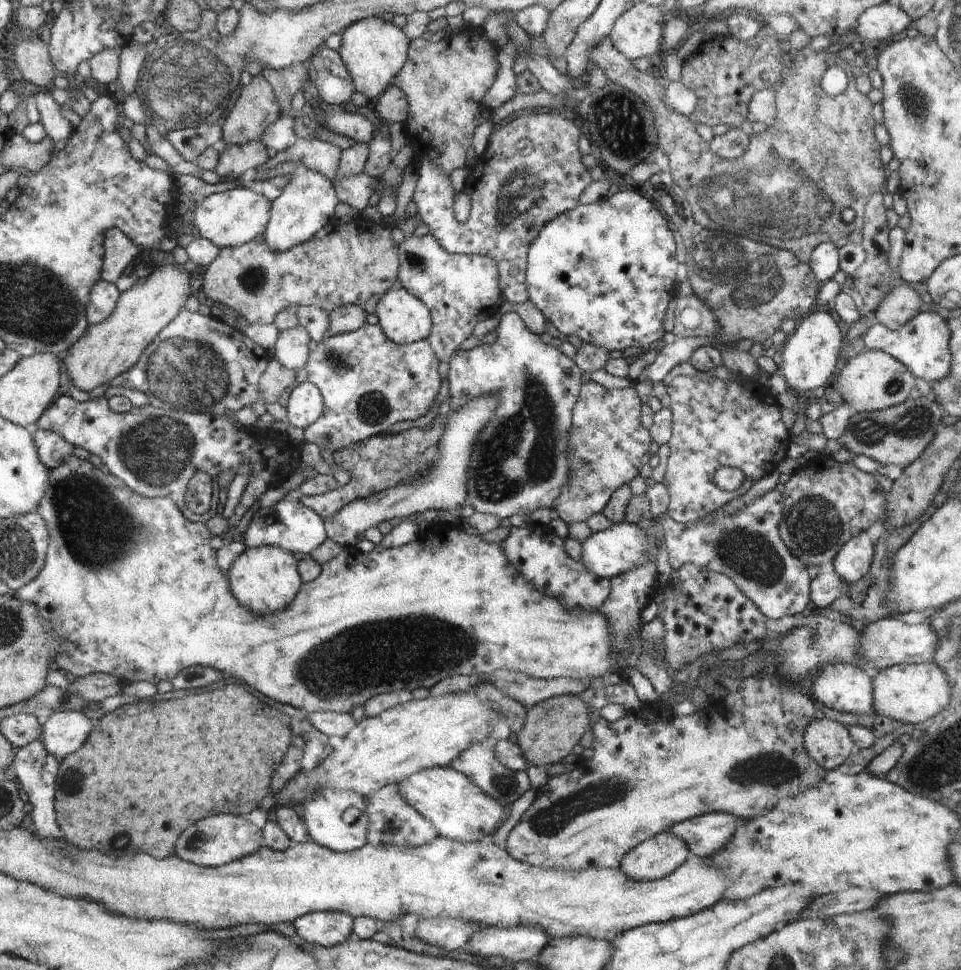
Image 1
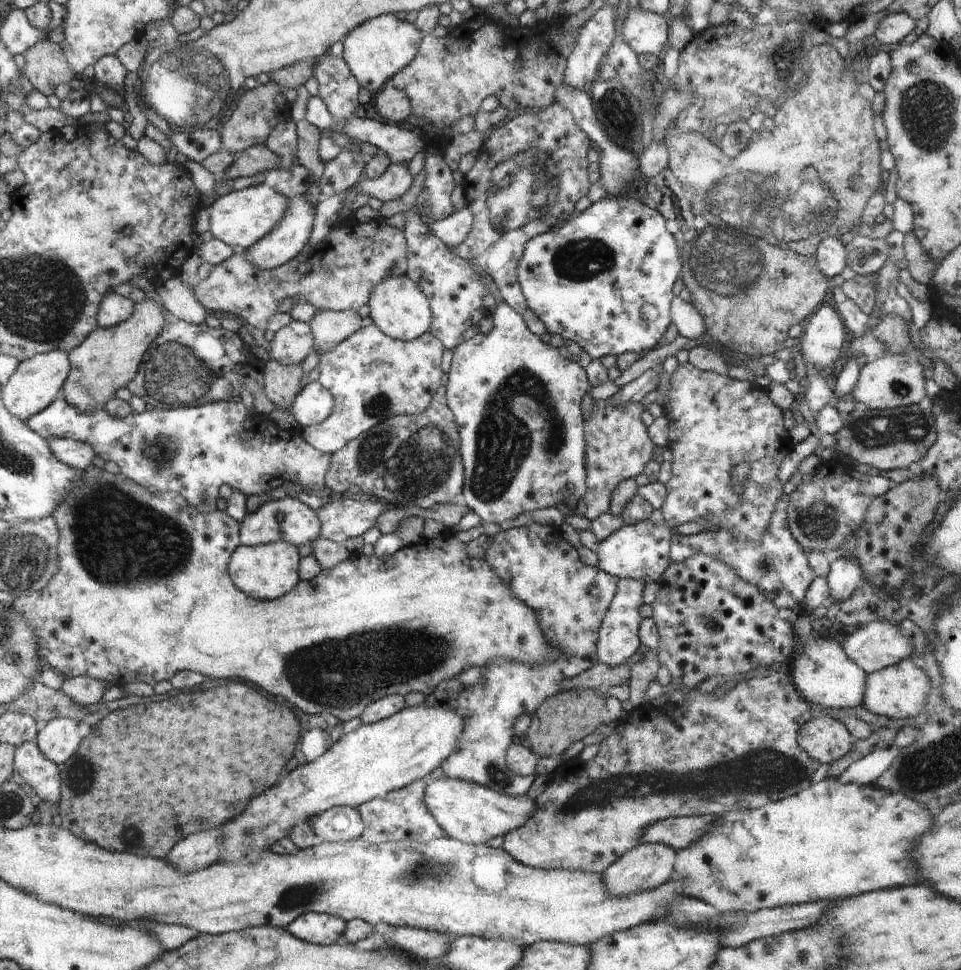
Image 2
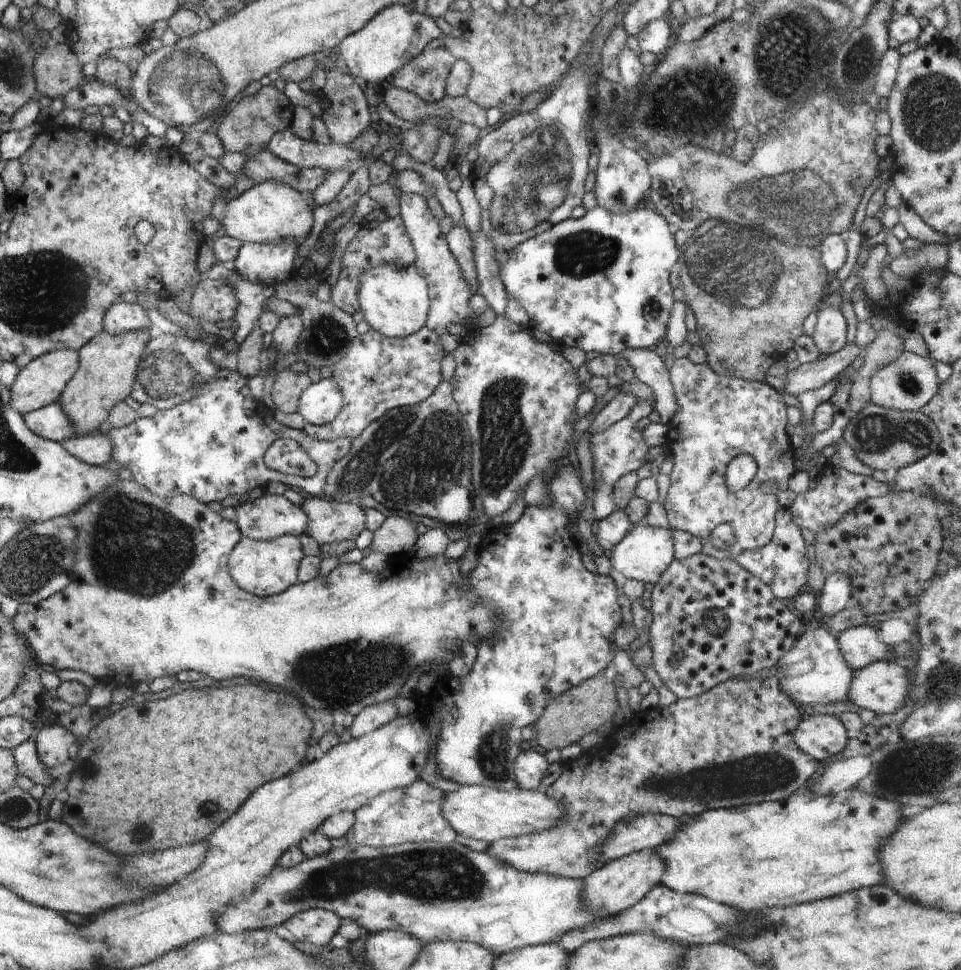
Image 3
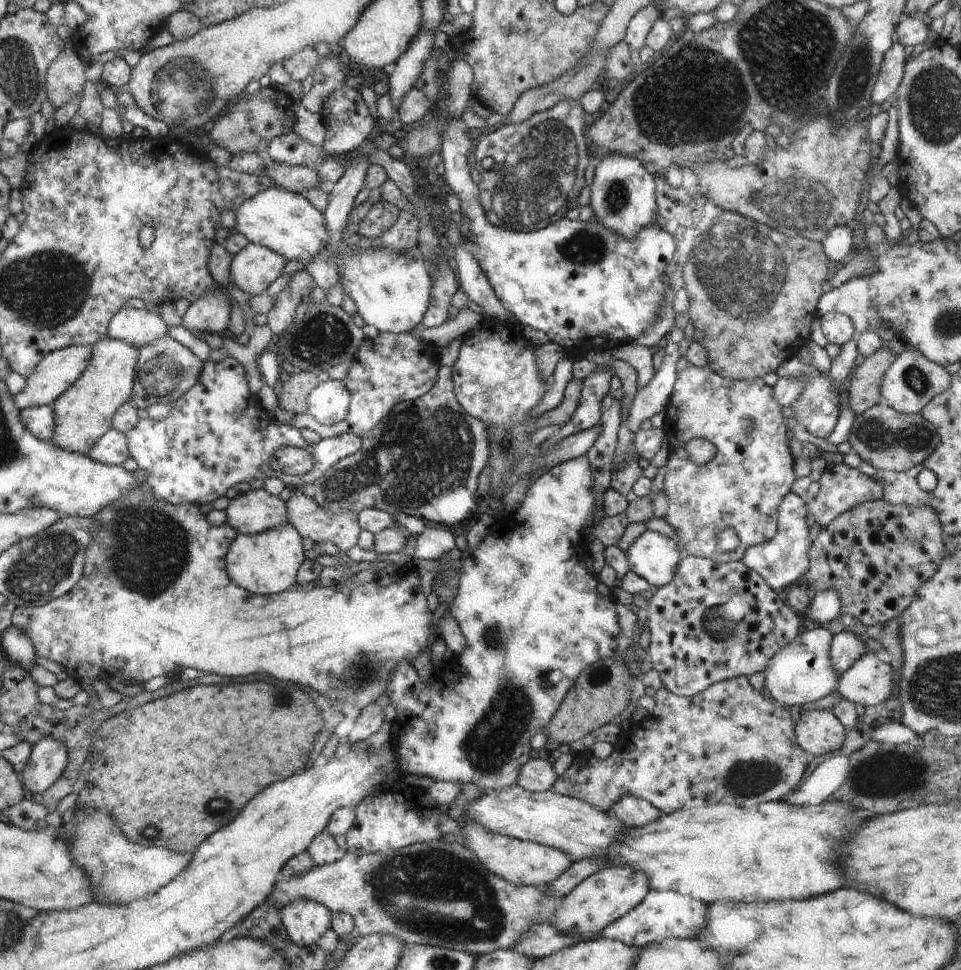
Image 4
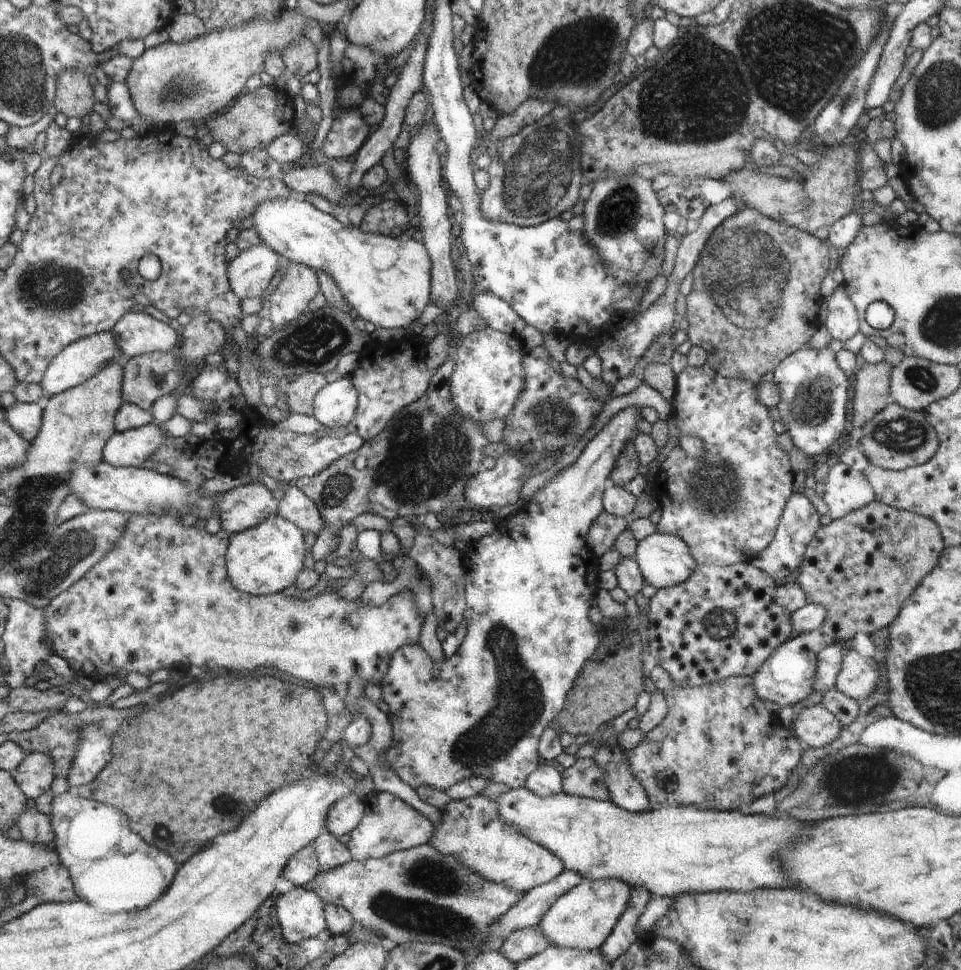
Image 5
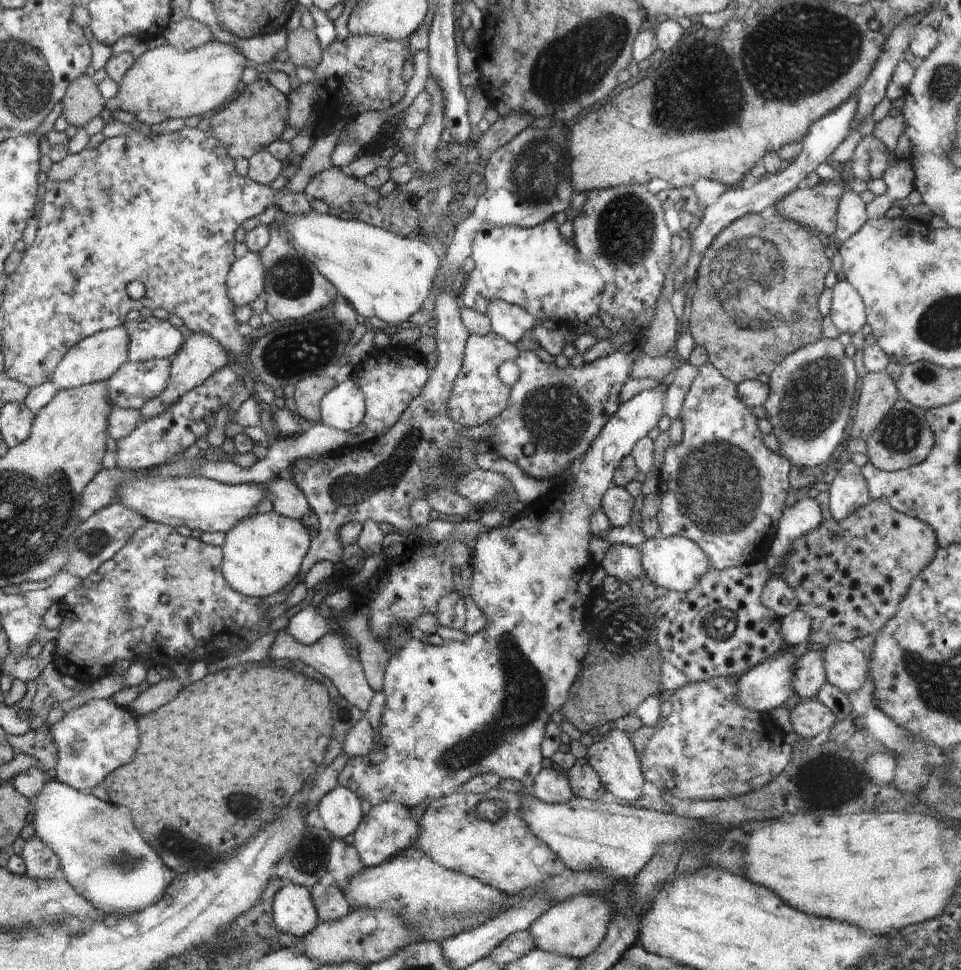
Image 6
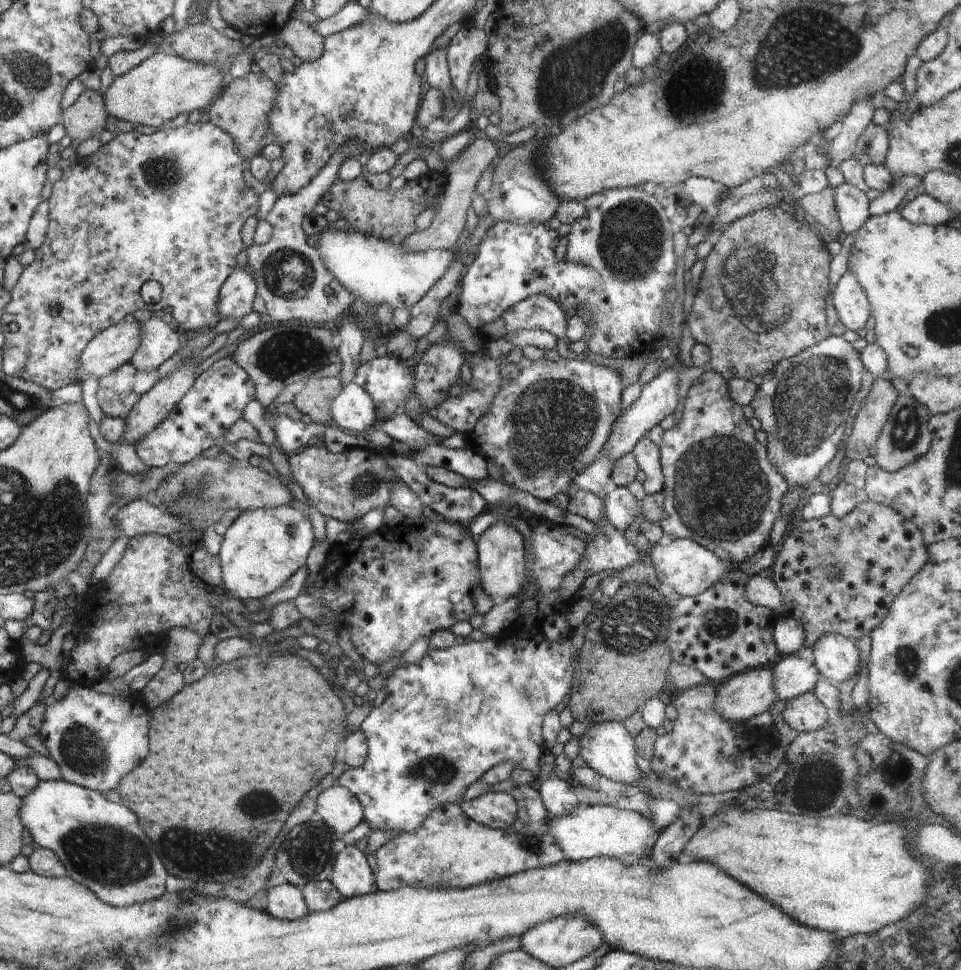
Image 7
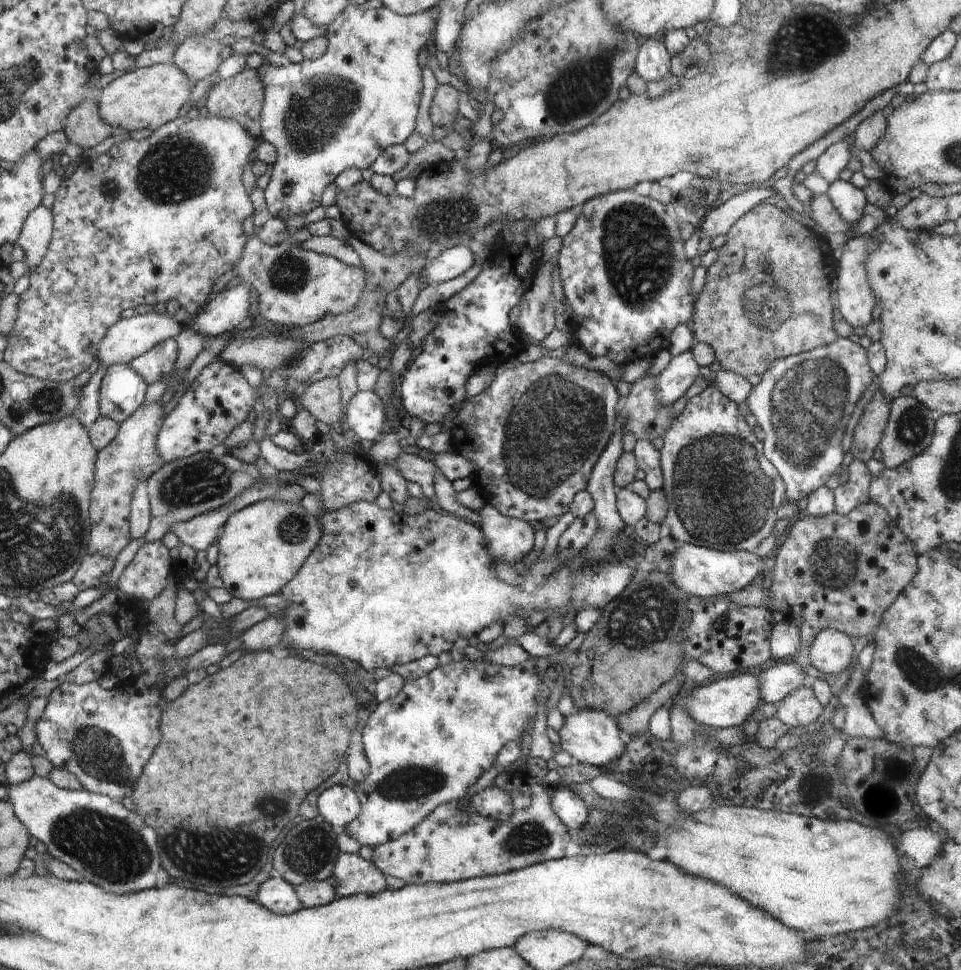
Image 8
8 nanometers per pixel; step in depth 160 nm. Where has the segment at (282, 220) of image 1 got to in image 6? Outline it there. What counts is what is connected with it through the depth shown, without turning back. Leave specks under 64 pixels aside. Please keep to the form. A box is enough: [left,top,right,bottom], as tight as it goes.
[229,252,264,307]

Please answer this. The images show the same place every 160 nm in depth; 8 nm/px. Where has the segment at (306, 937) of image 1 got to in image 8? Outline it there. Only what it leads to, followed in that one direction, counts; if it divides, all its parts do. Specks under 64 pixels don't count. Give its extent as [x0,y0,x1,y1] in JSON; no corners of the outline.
[256,877,304,916]

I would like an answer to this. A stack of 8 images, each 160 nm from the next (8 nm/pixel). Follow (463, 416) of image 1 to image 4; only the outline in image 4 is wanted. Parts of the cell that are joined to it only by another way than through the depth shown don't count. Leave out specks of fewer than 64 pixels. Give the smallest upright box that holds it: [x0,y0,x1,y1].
[287,490,361,553]

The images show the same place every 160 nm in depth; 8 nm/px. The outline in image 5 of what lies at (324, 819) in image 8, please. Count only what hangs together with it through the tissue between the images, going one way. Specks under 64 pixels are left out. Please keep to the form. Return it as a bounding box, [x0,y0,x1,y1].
[325,793,365,837]

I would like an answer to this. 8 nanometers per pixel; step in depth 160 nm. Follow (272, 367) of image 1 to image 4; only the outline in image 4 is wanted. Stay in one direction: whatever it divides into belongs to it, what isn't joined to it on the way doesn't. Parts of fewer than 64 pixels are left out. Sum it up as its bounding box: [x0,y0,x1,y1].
[278,371,320,415]

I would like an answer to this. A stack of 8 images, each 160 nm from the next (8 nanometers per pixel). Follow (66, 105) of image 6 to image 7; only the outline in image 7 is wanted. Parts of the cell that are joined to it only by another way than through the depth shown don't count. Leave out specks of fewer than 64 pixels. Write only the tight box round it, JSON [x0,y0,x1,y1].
[63,90,110,141]

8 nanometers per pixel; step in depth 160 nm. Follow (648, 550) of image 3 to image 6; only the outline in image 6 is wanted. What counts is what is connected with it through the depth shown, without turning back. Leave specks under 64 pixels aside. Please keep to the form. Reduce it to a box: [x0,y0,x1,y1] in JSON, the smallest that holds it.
[640,536,712,592]

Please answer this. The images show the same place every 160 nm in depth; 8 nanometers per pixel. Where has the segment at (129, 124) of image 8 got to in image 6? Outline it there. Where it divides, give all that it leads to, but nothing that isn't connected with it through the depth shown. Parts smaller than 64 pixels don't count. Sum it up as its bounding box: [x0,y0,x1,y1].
[106,39,246,126]

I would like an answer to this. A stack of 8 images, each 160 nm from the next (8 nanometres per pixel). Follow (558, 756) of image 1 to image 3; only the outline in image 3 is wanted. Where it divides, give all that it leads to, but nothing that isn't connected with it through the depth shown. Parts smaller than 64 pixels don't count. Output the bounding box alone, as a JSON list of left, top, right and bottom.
[536,674,618,749]

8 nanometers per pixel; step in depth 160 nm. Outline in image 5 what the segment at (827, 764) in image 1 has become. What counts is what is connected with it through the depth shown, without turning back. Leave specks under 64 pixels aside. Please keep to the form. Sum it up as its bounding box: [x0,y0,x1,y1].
[791,703,843,748]

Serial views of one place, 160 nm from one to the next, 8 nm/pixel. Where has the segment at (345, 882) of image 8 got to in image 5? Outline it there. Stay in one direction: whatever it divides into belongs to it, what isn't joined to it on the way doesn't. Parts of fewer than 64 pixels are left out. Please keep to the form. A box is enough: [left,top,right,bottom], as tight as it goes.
[313,828,353,872]

